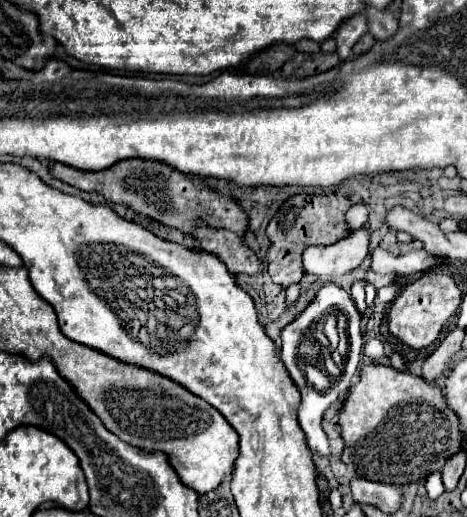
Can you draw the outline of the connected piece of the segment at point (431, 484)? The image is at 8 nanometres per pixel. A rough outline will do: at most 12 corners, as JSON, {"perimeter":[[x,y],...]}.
{"perimeter":[[431,473],[425,479],[425,489],[431,499],[445,493],[441,473]]}

